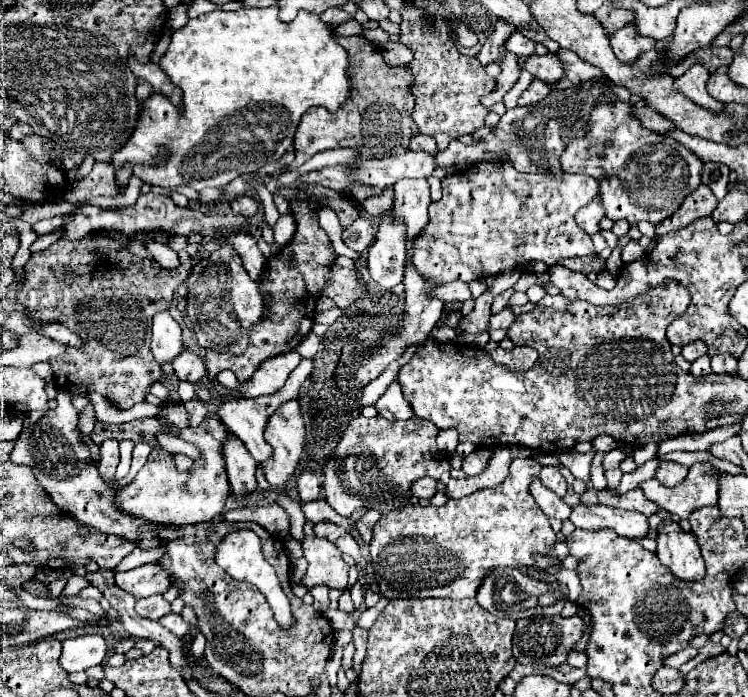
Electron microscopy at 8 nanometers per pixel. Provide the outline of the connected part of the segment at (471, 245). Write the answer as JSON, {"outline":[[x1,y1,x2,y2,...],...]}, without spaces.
{"outline":[[508,161,476,163,442,179,442,199,432,201,428,207,428,227,424,235,416,241,410,261,436,285,446,285,450,281,474,281,488,279,508,269,518,269,530,261,542,261,552,267,560,259,594,255,592,239,576,223,576,211,590,203,598,195,598,183,590,175,562,173,562,175,544,175,544,173,520,173]]}

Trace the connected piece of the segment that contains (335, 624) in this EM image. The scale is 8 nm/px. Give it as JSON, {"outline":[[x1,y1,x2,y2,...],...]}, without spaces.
{"outline":[[326,610,324,616,333,630,353,630,356,624,350,613,337,610]]}

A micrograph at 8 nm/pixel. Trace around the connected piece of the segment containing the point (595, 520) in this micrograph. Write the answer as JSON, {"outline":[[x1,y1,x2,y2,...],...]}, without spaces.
{"outline":[[578,505,572,509,570,521,578,529,598,531,612,529,622,537,640,539,648,535,648,521,636,511,622,511,604,505]]}

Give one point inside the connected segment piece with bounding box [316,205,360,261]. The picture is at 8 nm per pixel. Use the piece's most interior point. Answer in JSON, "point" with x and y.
{"point":[329,222]}

